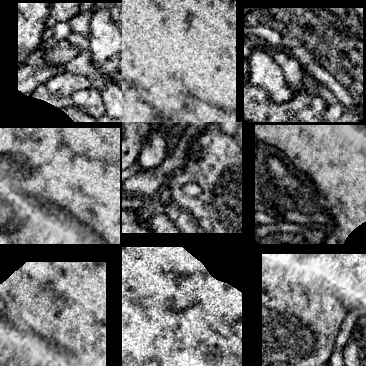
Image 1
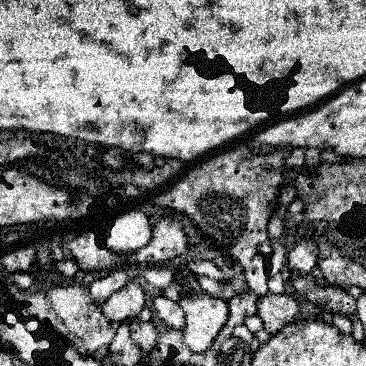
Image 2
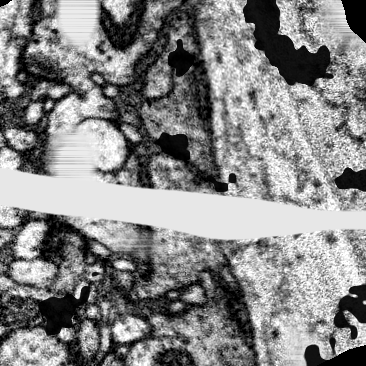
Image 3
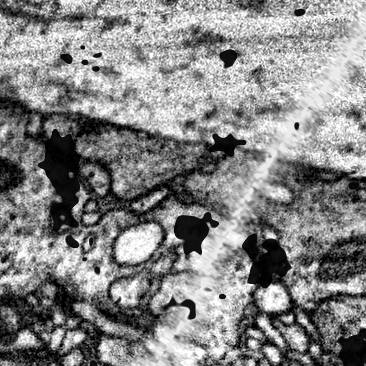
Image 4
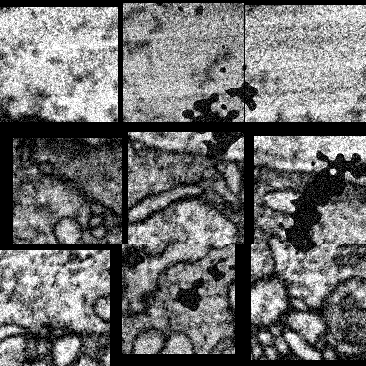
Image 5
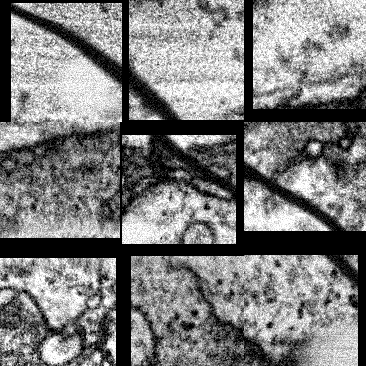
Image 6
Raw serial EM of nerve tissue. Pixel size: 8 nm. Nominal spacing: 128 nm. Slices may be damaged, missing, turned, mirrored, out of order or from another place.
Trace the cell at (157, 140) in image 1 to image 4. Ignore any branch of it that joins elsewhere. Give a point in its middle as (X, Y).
(269, 298)

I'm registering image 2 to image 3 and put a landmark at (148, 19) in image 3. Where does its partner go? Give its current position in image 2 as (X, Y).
(45, 174)

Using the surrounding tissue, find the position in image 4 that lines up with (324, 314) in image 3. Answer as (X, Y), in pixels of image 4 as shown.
(343, 93)

